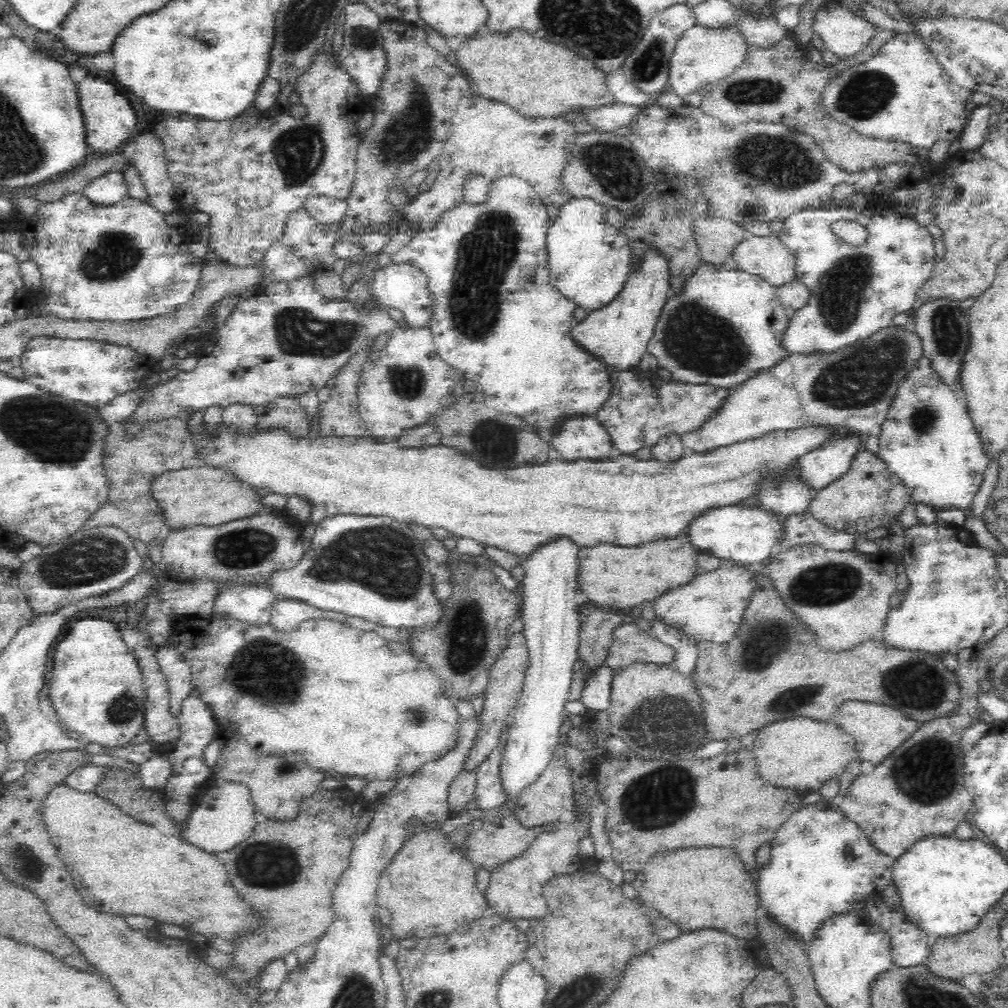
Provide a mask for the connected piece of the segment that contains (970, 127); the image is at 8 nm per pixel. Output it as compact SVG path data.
M995 99L989 105L976 108L967 121L962 138L958 140L961 148L964 150L980 148L989 134L988 116L992 112L1000 113L1006 108L1006 105Z

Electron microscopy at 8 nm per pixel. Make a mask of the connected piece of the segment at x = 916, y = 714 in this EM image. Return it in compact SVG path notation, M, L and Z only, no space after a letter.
M762 577L760 580L758 590L753 596L751 604L746 608L744 612L742 624L740 624L740 632L738 636L724 645L718 645L710 642L697 643L698 658L696 660L695 667L691 674L691 682L693 687L697 690L697 693L701 698L701 708L704 714L704 740L730 740L730 738L742 738L746 734L757 734L758 730L764 728L764 726L770 726L774 722L780 722L780 720L792 720L792 718L798 718L798 716L804 716L804 718L812 718L812 720L820 720L824 722L826 718L830 718L830 714L836 710L836 706L841 702L847 700L862 700L862 702L880 702L880 704L888 704L892 706L894 710L899 710L908 719L912 719L919 724L927 723L936 718L952 718L960 712L960 700L962 700L961 688L957 684L956 675L952 675L944 665L941 658L932 657L928 658L925 654L916 652L916 654L904 654L904 652L886 652L886 650L880 650L883 648L881 642L874 638L866 641L862 641L856 645L854 651L851 652L823 652L816 646L815 638L813 634L805 632L805 628L797 622L793 617L793 614L789 612L780 594L774 590L774 586L770 584L768 577Z

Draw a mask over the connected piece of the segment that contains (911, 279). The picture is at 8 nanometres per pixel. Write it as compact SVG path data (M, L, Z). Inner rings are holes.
M842 206L838 210L800 210L786 217L777 235L792 253L795 262L795 280L804 283L810 291L808 302L792 310L782 338L780 347L784 353L811 355L832 353L836 350L872 336L876 330L890 326L893 317L900 312L910 311L918 287L928 278L934 258L933 237L925 225L914 218L904 218L900 214L876 216L868 220L868 216L856 214ZM836 221L858 221L868 231L868 242L864 246L852 248L840 240L831 230L830 225Z

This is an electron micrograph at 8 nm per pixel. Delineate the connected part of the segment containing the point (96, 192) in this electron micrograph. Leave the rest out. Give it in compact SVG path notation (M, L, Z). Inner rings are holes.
M109 170L92 180L82 191L98 205L111 205L127 194L126 177L121 170Z

